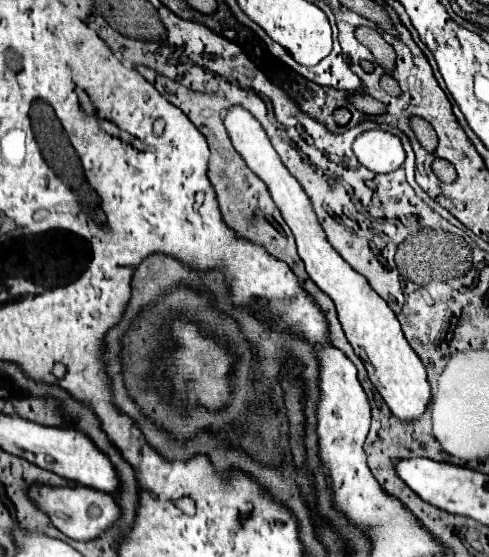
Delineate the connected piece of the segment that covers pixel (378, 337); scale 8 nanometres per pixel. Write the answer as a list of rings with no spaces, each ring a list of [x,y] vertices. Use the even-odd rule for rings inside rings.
[[[231,106],[225,112],[223,122],[225,122],[225,128],[231,136],[235,150],[243,156],[247,166],[267,184],[271,198],[279,206],[289,228],[293,230],[297,250],[299,250],[301,260],[305,262],[309,278],[333,300],[333,304],[337,308],[339,322],[343,326],[343,332],[345,332],[349,344],[353,346],[355,354],[361,356],[373,386],[379,390],[379,394],[383,396],[383,400],[387,402],[387,406],[393,410],[393,414],[397,418],[401,418],[401,420],[419,418],[431,400],[431,388],[427,382],[425,366],[421,364],[419,356],[407,344],[407,340],[401,332],[399,320],[395,318],[393,310],[369,286],[367,278],[361,276],[359,272],[355,272],[339,256],[339,252],[327,242],[325,232],[317,220],[317,214],[313,212],[313,204],[311,204],[309,196],[305,194],[301,184],[289,174],[289,170],[281,162],[279,154],[271,146],[265,130],[255,120],[255,116],[241,106]]]

